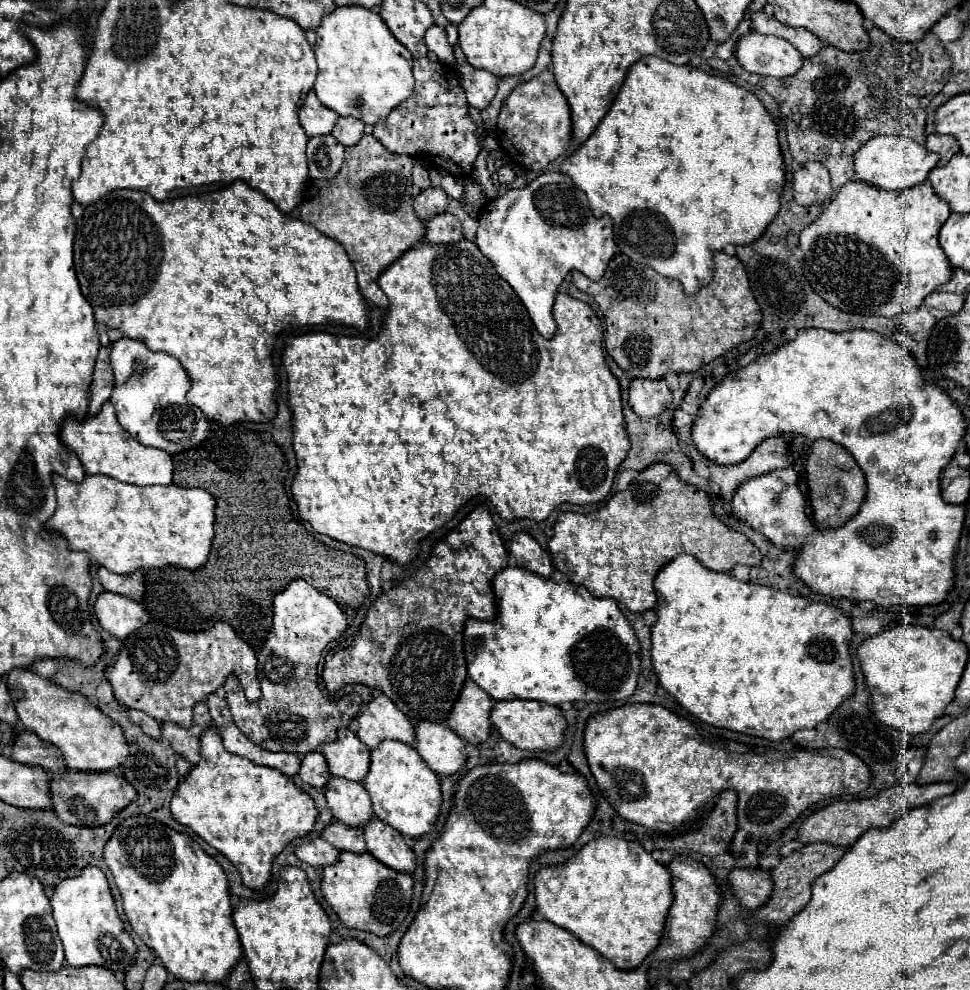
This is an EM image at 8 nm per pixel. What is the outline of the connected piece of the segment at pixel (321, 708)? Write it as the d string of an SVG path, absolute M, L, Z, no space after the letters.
M294 579L274 595L274 623L258 655L258 681L262 697L248 701L236 677L224 683L228 707L238 729L256 745L268 751L308 753L318 751L320 743L336 739L336 729L348 723L360 711L360 701L328 699L318 683L318 663L328 645L348 627L342 607L320 593L304 579Z

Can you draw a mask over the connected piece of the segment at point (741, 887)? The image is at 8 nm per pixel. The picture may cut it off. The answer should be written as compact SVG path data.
M732 869L728 873L728 885L738 903L746 909L764 905L772 893L770 875L764 869Z

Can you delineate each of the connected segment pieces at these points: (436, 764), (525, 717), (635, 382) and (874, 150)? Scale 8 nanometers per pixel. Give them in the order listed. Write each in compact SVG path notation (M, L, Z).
M414 721L416 733L416 751L428 763L428 767L438 775L456 773L468 753L462 739L448 729L444 723L432 721Z
M512 699L512 701L496 701L490 711L490 723L494 731L514 747L528 751L552 751L562 743L562 733L566 721L558 707L540 703L534 699Z
M632 379L628 387L630 407L640 417L658 417L672 401L664 379Z
M874 137L870 139L860 151L856 151L854 159L854 179L864 181L868 185L874 185L878 189L910 189L914 185L920 185L926 181L928 173L936 167L940 155L930 153L924 149L924 145L916 143L914 139L908 137Z

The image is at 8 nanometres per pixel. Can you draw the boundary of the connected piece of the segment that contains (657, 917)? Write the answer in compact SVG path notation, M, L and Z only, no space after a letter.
M602 837L586 843L562 865L540 867L534 877L536 911L570 931L620 969L634 969L658 945L672 903L670 873L634 841Z

